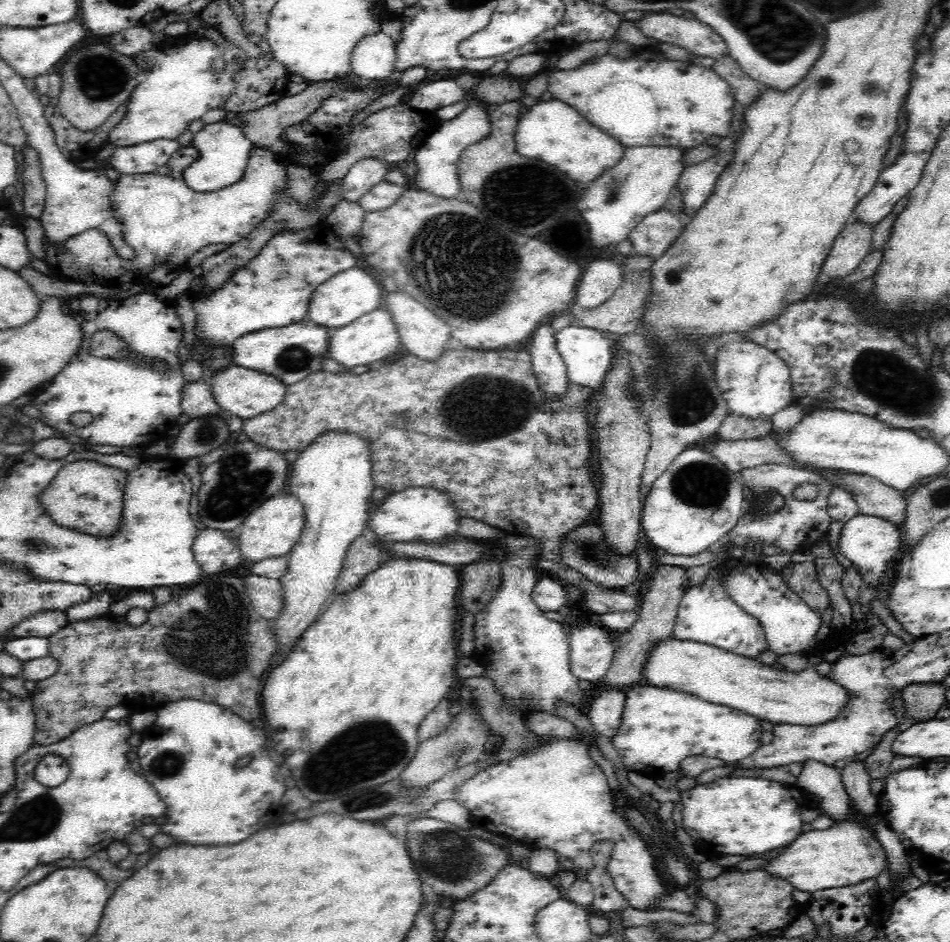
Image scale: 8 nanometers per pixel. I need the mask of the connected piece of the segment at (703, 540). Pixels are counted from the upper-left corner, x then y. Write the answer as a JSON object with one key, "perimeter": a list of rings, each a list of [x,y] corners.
{"perimeter":[[[690,446],[670,463],[653,482],[643,500],[641,530],[654,548],[662,548],[666,554],[696,556],[718,544],[732,530],[743,514],[745,494],[740,475],[728,470],[718,458],[700,446]]]}

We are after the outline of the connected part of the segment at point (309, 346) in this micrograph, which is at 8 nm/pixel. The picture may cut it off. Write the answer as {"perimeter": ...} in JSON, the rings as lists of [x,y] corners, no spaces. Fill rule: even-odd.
{"perimeter":[[[310,319],[281,328],[266,328],[252,332],[233,342],[230,347],[233,350],[232,362],[250,370],[272,375],[280,379],[284,386],[290,387],[310,376],[310,373],[321,370],[323,357],[328,356],[332,332],[333,330]]]}

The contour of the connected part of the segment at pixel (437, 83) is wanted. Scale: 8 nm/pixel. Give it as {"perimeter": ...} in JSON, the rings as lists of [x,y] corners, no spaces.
{"perimeter":[[[428,80],[413,94],[409,106],[432,114],[437,108],[456,104],[469,93],[456,80]]]}

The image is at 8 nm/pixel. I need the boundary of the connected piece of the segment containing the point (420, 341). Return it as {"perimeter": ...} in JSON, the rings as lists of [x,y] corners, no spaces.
{"perimeter":[[[400,292],[383,298],[382,307],[390,311],[400,342],[408,348],[410,355],[422,360],[438,360],[444,352],[447,352],[446,342],[450,340],[450,326],[444,320],[440,320],[436,314],[432,314],[426,306],[418,304],[416,300]]]}

